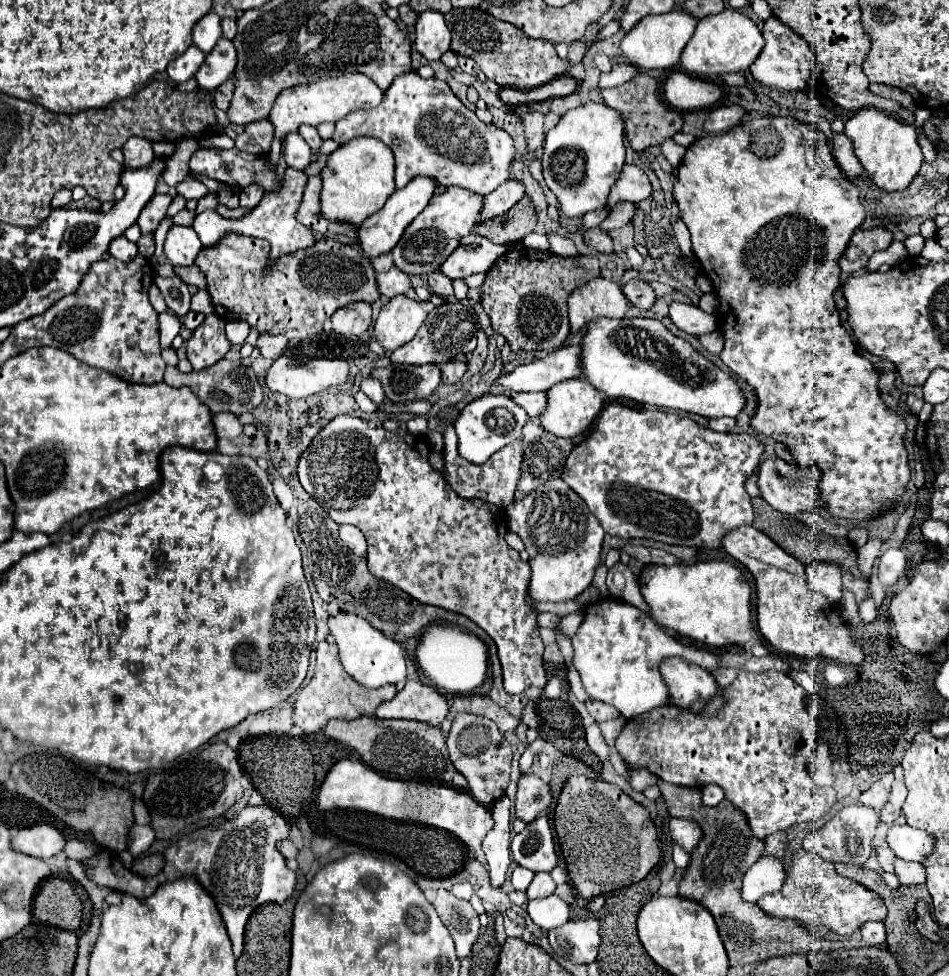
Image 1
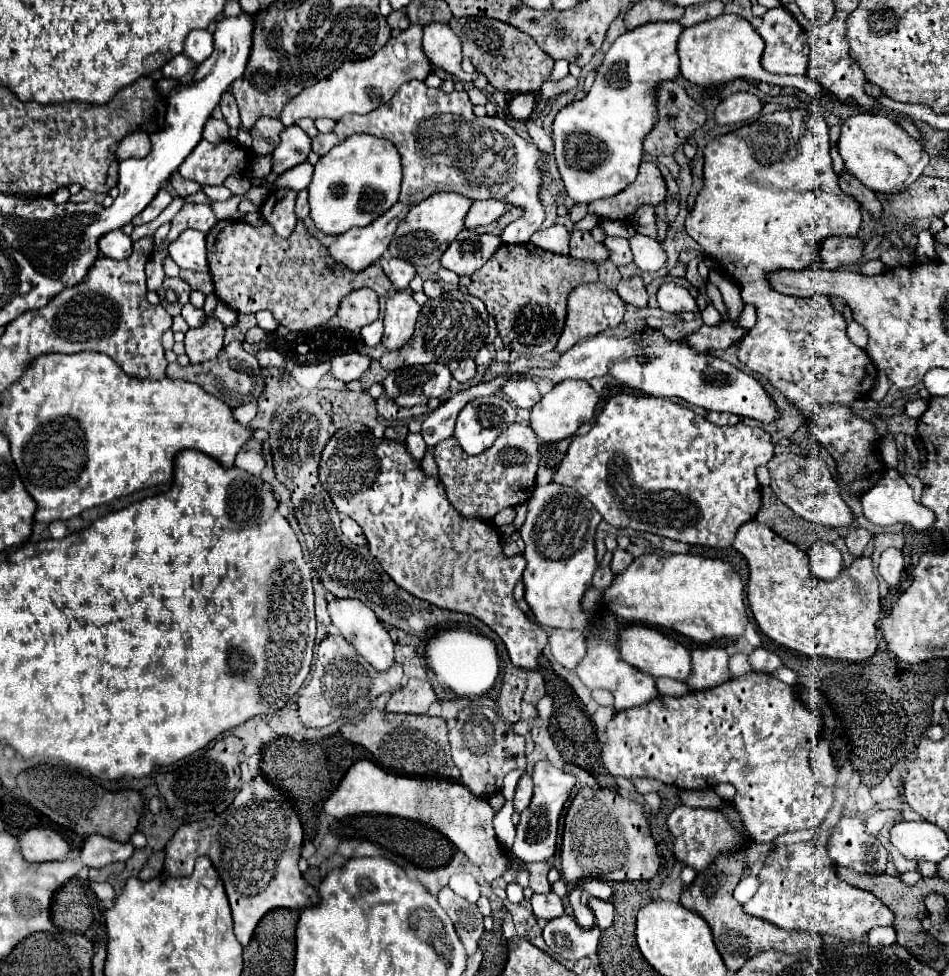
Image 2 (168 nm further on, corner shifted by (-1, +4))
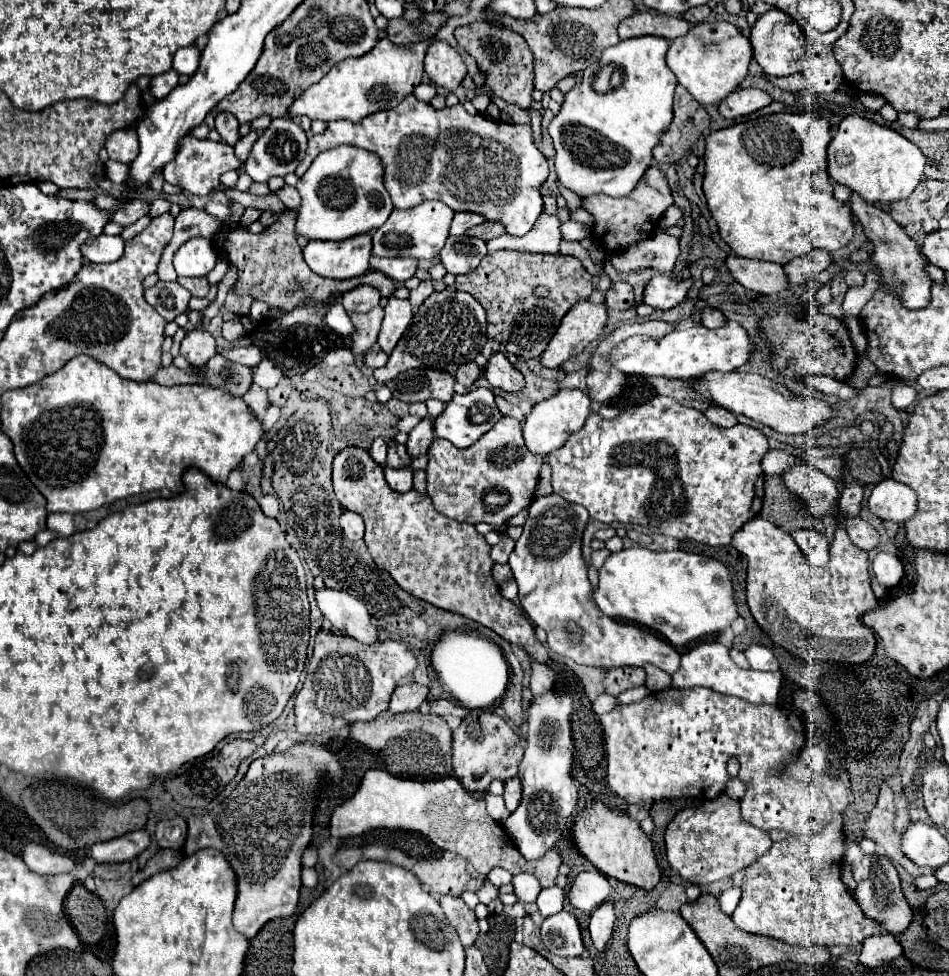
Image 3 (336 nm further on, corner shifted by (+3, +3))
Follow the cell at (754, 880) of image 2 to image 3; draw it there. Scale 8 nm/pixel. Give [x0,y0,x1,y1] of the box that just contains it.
[719,888,741,914]

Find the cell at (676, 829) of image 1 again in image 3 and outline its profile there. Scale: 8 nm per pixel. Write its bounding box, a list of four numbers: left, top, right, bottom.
[665,794,771,884]

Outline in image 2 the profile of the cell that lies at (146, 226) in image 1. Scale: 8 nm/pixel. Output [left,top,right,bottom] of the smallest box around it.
[133,189,171,225]

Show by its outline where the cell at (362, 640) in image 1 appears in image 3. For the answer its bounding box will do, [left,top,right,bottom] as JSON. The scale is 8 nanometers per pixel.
[315,590,379,644]

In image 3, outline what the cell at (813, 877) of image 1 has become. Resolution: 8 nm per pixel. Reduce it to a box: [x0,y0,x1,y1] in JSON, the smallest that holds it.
[733,816,881,946]

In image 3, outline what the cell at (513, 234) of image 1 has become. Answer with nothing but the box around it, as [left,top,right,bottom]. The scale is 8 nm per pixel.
[465,222,505,240]

